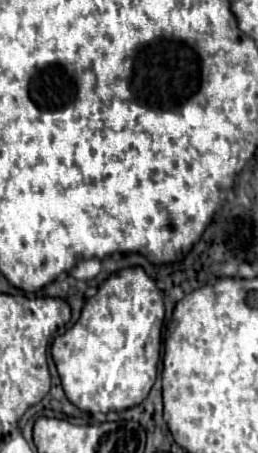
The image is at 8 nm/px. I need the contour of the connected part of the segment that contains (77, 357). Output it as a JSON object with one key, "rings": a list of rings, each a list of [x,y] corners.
{"rings":[[[128,267],[110,275],[98,293],[86,301],[78,323],[56,337],[50,347],[68,401],[86,413],[124,411],[140,405],[156,379],[162,323],[162,293],[142,267]]]}

